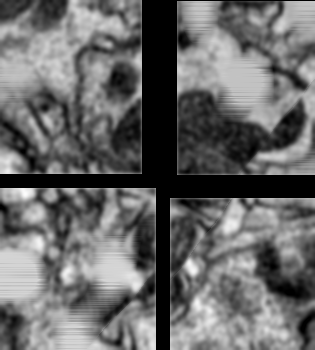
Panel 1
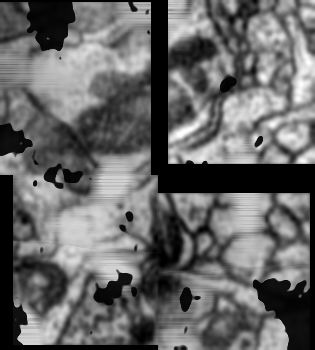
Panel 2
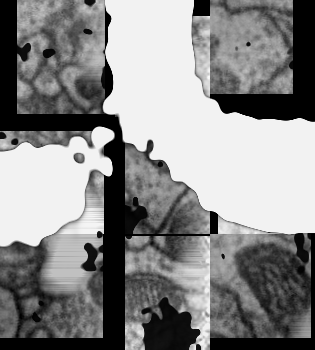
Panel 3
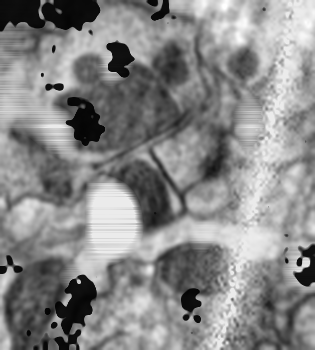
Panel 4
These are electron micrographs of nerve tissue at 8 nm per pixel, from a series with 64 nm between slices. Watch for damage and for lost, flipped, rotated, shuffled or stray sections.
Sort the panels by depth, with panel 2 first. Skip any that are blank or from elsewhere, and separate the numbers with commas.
2, 3, 4, 1

